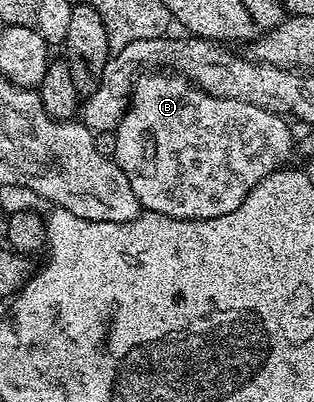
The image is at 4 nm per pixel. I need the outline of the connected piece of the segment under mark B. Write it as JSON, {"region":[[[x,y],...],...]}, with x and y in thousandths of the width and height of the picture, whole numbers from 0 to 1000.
{"region":[[[500,172],[484,182],[452,187],[424,209],[411,269],[398,276],[395,291],[376,301],[354,336],[360,343],[354,386],[369,396],[379,420],[392,420],[392,430],[404,430],[404,450],[417,450],[417,470],[430,470],[430,490],[446,500],[462,525],[490,525],[561,545],[682,545],[685,540],[710,540],[710,530],[748,530],[748,520],[761,520],[761,510],[774,510],[787,480],[799,480],[799,470],[812,470],[812,460],[825,460],[825,450],[838,450],[838,440],[850,440],[869,425],[898,423],[911,413],[908,393],[939,376],[939,336],[933,346],[933,326],[920,318],[917,303],[924,306],[917,294],[885,286],[876,276],[854,276],[758,246],[701,246],[634,221],[621,206],[605,206],[586,187],[529,182],[522,174]]]}

